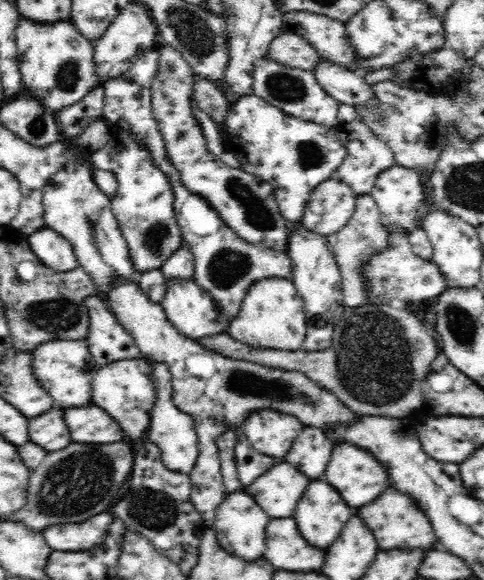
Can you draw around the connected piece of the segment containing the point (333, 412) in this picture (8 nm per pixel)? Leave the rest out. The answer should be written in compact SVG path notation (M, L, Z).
M120 277L120 279L112 281L108 291L103 295L105 295L103 299L109 309L114 312L118 323L134 338L134 343L140 348L141 353L151 363L160 362L168 366L172 376L174 405L194 420L194 429L198 436L199 455L194 468L188 473L191 484L189 500L192 502L192 506L196 508L204 526L208 528L213 527L216 508L228 494L223 483L219 451L216 445L216 437L220 433L234 430L234 427L243 425L244 419L250 413L258 411L258 409L266 409L266 407L295 415L305 426L323 430L328 429L328 427L336 427L338 423L350 424L359 416L340 402L330 390L319 386L300 372L269 368L249 361L227 358L220 353L212 352L212 350L200 346L196 340L180 333L172 325L172 322L168 321L164 308L159 303L150 301L138 283L132 279Z

